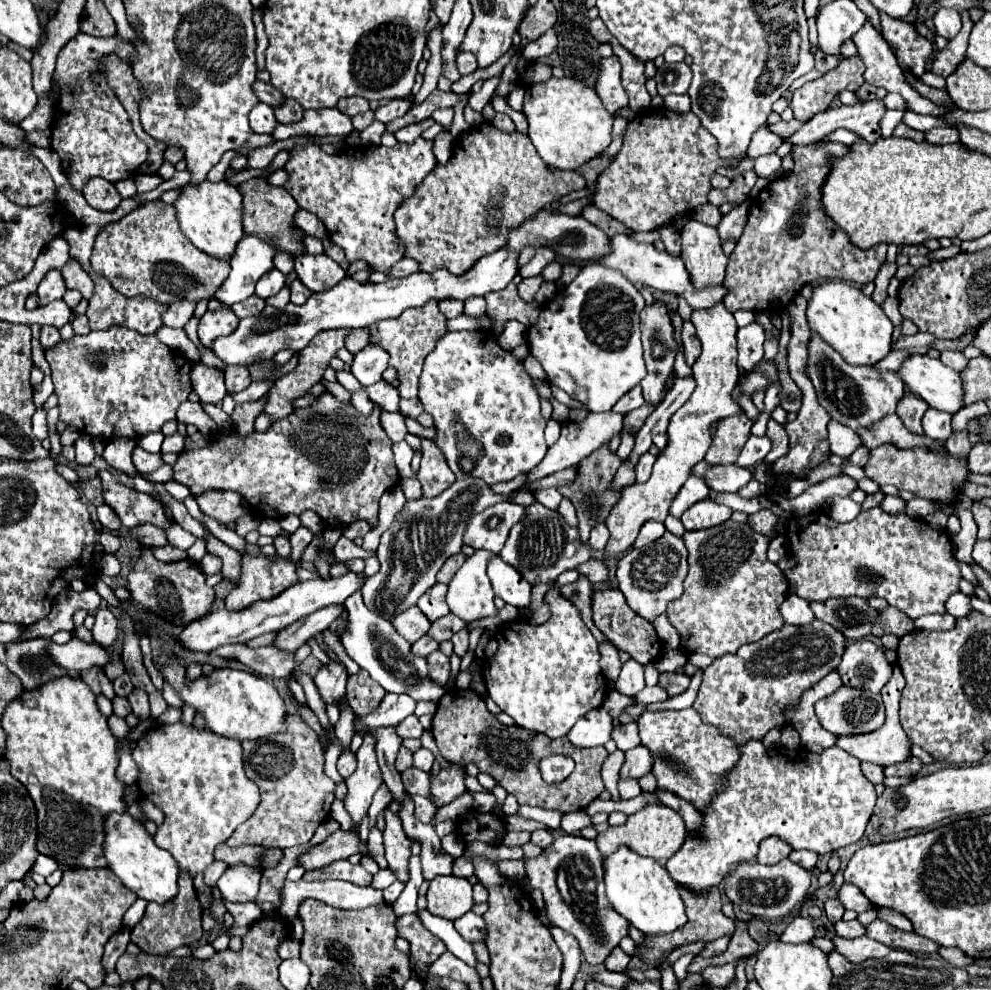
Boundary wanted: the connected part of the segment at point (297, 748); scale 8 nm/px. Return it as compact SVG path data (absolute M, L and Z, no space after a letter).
M288 716L284 734L246 740L242 742L242 748L246 776L260 788L262 802L256 812L236 828L226 844L256 844L282 850L296 844L308 844L316 828L328 818L330 804L334 802L334 782L324 774L324 750L320 748L314 730L300 716Z

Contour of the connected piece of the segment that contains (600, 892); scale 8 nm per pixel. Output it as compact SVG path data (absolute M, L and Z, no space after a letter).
M562 834L538 858L524 860L524 864L530 886L540 888L544 894L550 922L574 934L582 948L584 960L592 966L600 966L620 944L620 940L628 936L630 924L620 914L616 914L616 910L612 910L612 904L606 898L604 866L602 856L596 850L596 842L582 836Z

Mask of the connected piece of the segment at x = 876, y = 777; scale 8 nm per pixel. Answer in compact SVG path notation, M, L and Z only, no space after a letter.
M862 762L862 774L866 774L866 778L872 784L880 784L884 780L884 768L876 766L876 764L870 764L870 762Z

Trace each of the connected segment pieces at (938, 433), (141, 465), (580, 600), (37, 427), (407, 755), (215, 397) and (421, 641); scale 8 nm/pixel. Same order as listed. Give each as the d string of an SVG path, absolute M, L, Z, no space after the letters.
M926 410L924 412L924 418L922 418L922 428L924 428L924 436L932 438L932 440L946 440L952 432L952 426L950 426L950 420L952 416L946 414L946 412L940 412L940 410Z
M134 448L132 452L132 462L136 466L138 472L154 472L158 468L158 464L162 464L160 460L160 454L150 454L150 452L144 452L142 448Z
M580 576L580 580L574 582L574 584L560 586L560 596L568 598L578 608L578 612L582 614L584 624L590 628L590 632L594 634L594 638L598 640L598 644L608 642L608 638L592 622L592 608L590 608L590 604L592 604L592 598L590 598L592 596L592 584L588 582L586 576Z
M44 406L34 412L34 416L32 416L32 428L34 428L34 434L36 434L38 440L48 438L48 424L46 424L46 410L44 410Z
M400 748L398 756L396 756L396 770L398 772L404 772L412 766L412 752L406 750L406 748Z
M198 362L198 364L194 364L190 376L192 376L194 392L200 396L200 402L216 404L226 396L224 372L222 370L216 370L212 366Z
M422 636L422 638L418 638L418 642L416 644L412 644L412 652L416 654L416 656L428 656L430 652L434 652L434 650L438 650L438 642L436 640L432 640L430 636Z

